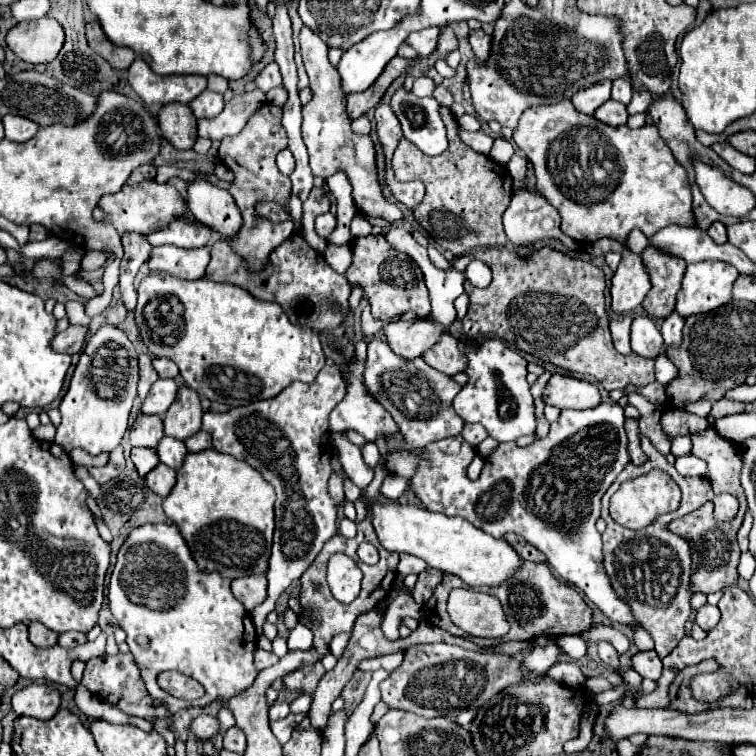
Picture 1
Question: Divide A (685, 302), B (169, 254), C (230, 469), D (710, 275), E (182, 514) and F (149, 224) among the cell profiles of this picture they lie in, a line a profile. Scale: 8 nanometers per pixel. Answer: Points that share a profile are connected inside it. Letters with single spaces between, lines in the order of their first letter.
A D
B
C E
F

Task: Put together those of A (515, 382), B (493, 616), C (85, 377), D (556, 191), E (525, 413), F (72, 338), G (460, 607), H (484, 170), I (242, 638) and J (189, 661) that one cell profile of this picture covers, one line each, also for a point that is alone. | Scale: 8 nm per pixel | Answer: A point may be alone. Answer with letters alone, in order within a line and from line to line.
A E
B G
C
D
F
H
I J

